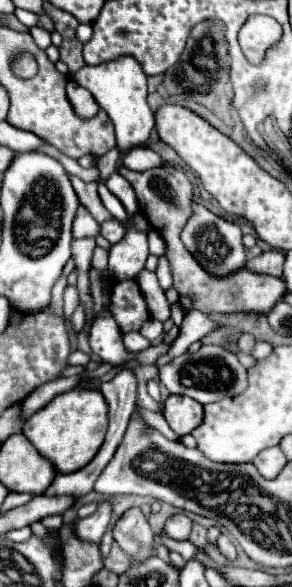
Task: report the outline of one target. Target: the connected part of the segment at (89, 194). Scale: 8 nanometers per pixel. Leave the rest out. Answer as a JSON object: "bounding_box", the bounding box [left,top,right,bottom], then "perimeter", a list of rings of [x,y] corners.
{"bounding_box":[69,175,111,223],"perimeter":[[[69,175],[69,179],[71,179],[71,183],[73,183],[73,189],[77,191],[77,197],[79,197],[81,205],[87,207],[87,211],[89,211],[99,223],[111,219],[109,211],[103,207],[101,199],[99,199],[99,195],[97,195],[98,183],[83,183],[83,181],[81,181],[79,177],[75,177],[75,175]]]}

